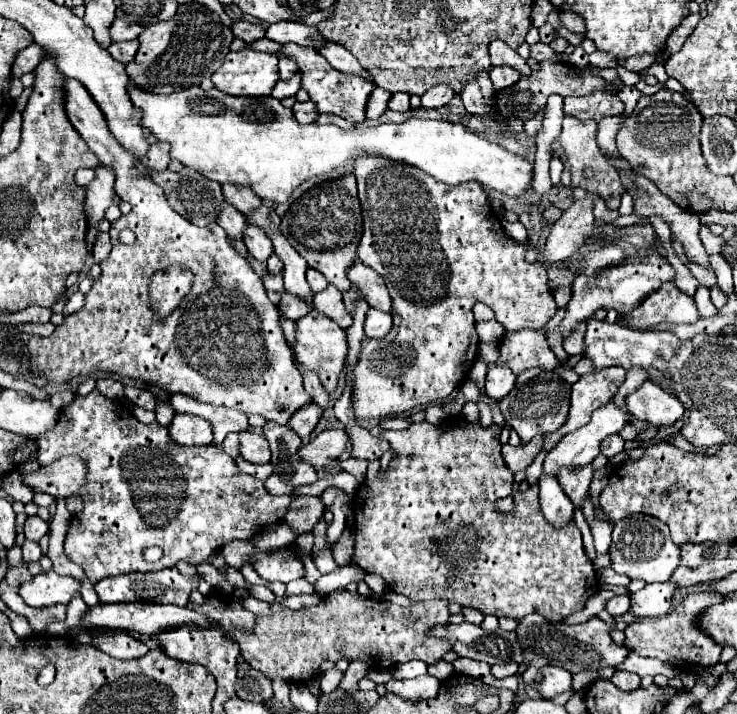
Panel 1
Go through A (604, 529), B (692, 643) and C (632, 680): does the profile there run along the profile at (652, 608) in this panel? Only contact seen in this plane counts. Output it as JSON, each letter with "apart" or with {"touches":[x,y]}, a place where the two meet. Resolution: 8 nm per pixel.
{"A":"apart","B":{"touches":[655,617]},"C":"apart"}

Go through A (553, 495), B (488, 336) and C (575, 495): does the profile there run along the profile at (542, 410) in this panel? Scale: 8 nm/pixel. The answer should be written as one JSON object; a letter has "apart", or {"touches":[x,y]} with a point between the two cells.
{"A":"apart","B":"apart","C":"apart"}

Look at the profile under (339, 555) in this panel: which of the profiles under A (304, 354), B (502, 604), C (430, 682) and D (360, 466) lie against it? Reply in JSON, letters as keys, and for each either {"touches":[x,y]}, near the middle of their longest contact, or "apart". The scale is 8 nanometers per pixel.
{"A":"apart","B":{"touches":[354,543]},"C":"apart","D":"apart"}

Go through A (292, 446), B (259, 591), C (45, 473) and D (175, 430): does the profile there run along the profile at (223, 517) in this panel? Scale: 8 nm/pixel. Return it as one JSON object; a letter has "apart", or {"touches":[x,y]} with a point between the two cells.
{"A":{"touches":[275,494]},"B":"apart","C":{"touches":[76,456]},"D":{"touches":[183,444]}}

